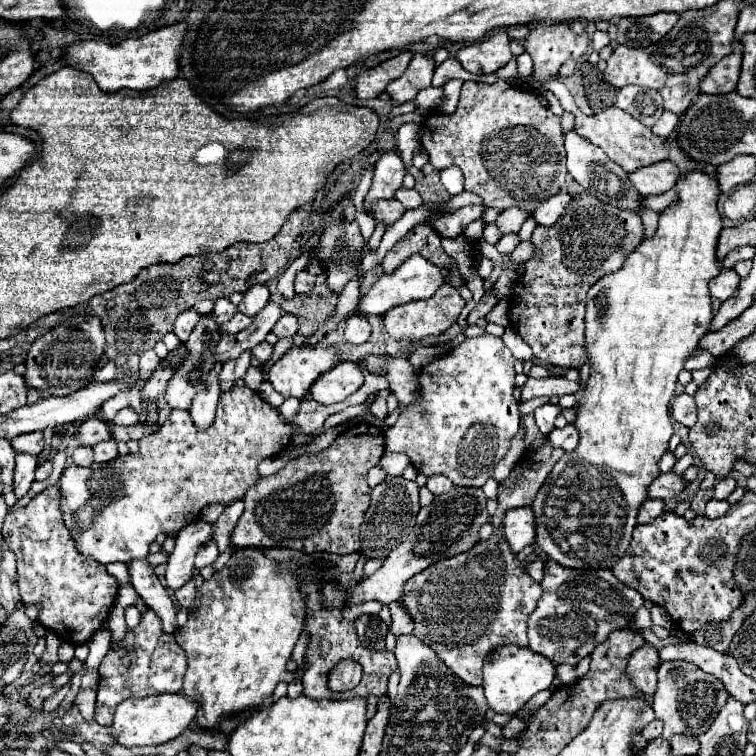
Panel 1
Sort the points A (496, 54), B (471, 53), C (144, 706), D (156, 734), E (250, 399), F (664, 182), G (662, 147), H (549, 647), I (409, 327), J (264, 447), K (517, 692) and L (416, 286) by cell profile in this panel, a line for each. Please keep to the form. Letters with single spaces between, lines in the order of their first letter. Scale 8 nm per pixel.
A B
C D
E J
F
G
H
I
K
L

